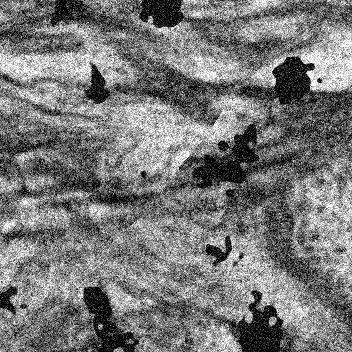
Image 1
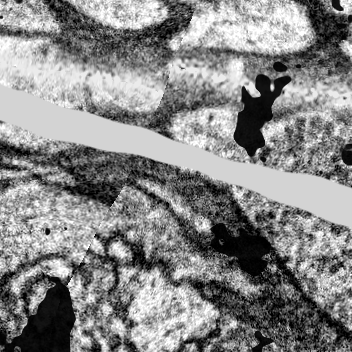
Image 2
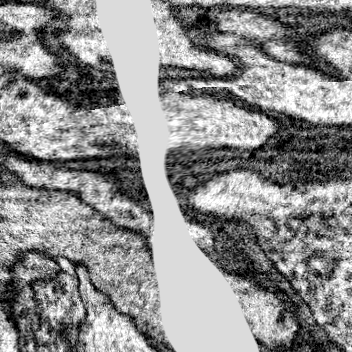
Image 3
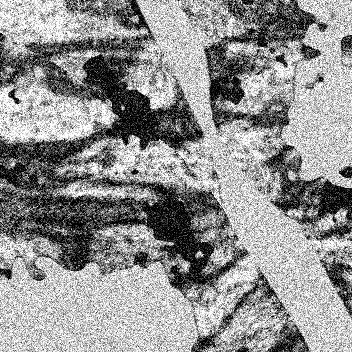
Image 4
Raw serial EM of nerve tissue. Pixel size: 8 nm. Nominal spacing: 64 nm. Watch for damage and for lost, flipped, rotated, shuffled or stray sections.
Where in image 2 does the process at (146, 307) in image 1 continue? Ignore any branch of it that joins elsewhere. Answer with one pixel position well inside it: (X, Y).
(165, 324)

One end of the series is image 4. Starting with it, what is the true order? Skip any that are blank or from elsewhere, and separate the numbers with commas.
4, 1, 3, 2

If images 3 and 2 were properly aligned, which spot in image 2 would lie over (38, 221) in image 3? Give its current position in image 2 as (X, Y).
(58, 229)

